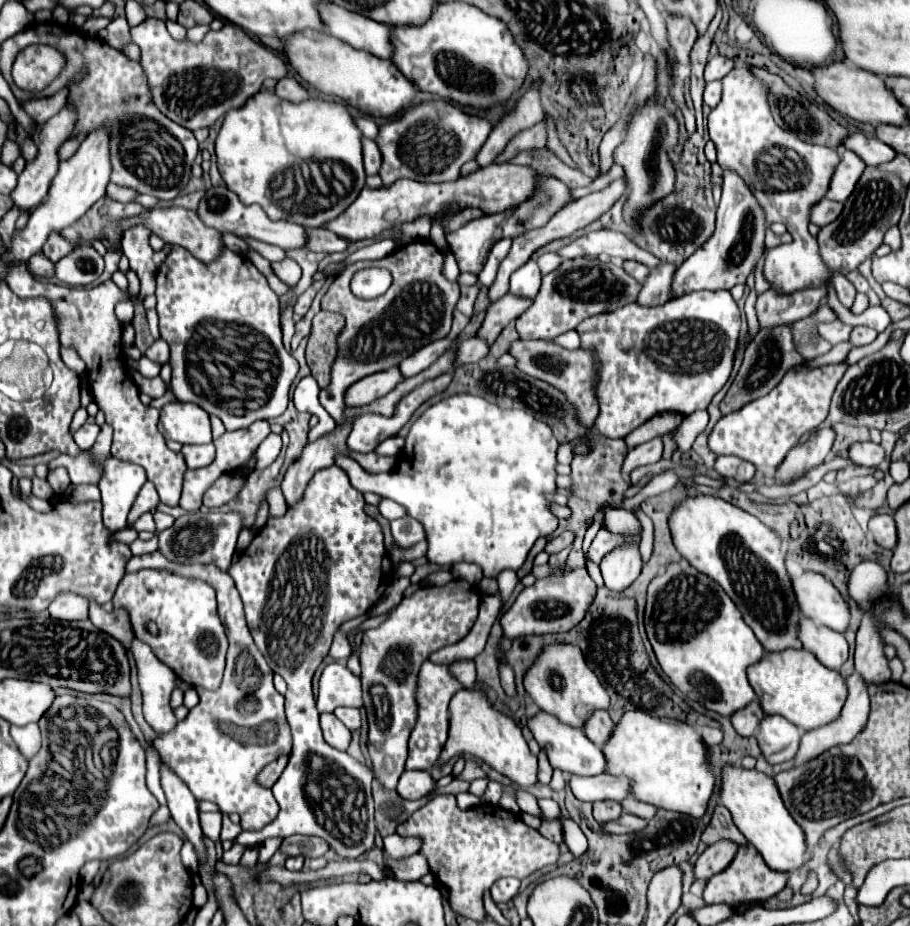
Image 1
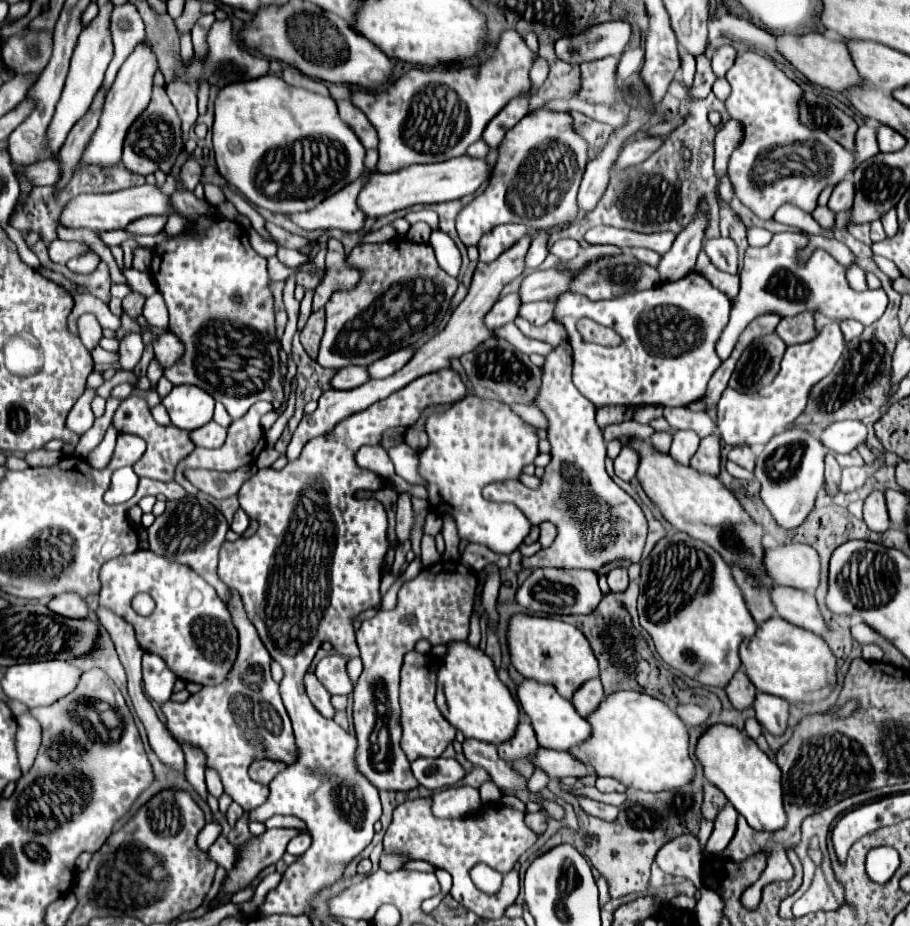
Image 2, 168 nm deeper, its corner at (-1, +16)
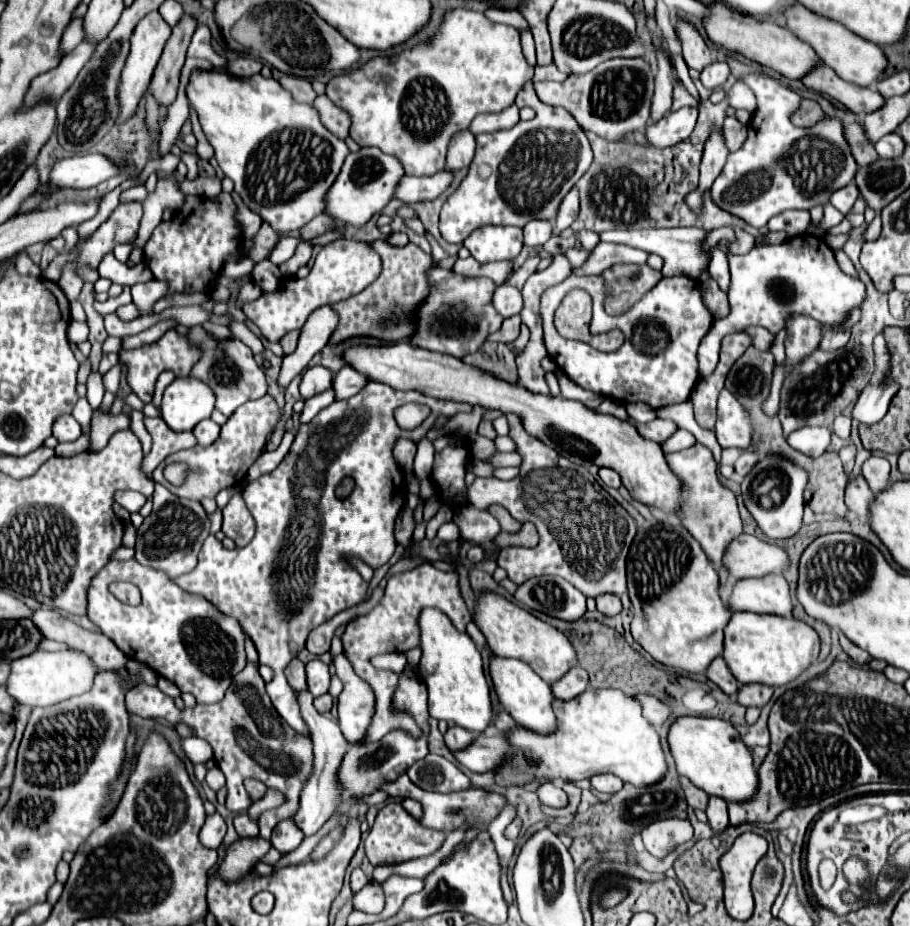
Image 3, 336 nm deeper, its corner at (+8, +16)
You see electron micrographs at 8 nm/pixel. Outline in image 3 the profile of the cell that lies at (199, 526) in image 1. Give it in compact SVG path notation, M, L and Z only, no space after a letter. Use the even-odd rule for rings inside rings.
M155 482L153 492L153 512L143 520L137 530L135 560L143 566L161 570L169 576L181 576L195 568L197 554L203 540L209 536L209 516L199 502L181 500L173 496L165 486Z

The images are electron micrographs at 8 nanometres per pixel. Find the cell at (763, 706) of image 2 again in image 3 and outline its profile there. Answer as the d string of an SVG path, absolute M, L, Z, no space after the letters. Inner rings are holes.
M743 684L737 692L737 702L743 706L765 706L773 696L773 688L765 684Z

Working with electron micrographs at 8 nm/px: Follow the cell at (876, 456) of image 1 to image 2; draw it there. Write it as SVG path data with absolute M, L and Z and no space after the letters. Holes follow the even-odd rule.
M844 420L844 422L834 422L830 424L822 434L820 440L826 448L836 450L836 452L852 452L858 448L858 444L866 442L868 430L862 422L858 420Z

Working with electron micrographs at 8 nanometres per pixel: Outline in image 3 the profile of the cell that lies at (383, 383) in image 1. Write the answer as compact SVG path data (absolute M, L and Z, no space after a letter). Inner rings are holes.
M315 366L315 368L307 368L303 372L303 380L299 384L299 392L303 398L311 398L323 390L329 390L333 382L333 374L323 368L323 366Z

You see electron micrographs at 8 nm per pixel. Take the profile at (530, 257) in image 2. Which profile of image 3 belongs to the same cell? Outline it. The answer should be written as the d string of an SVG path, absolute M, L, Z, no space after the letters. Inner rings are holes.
M531 220L523 230L525 230L525 246L535 248L535 246L543 246L551 238L553 224L545 220Z

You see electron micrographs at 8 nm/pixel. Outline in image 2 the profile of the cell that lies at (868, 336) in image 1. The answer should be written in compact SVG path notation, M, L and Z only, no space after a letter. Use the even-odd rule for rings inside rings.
M846 320L846 322L840 322L840 328L842 328L842 332L844 332L846 342L850 342L852 338L856 338L856 336L862 334L864 324L860 324L860 322L856 322L856 320Z

